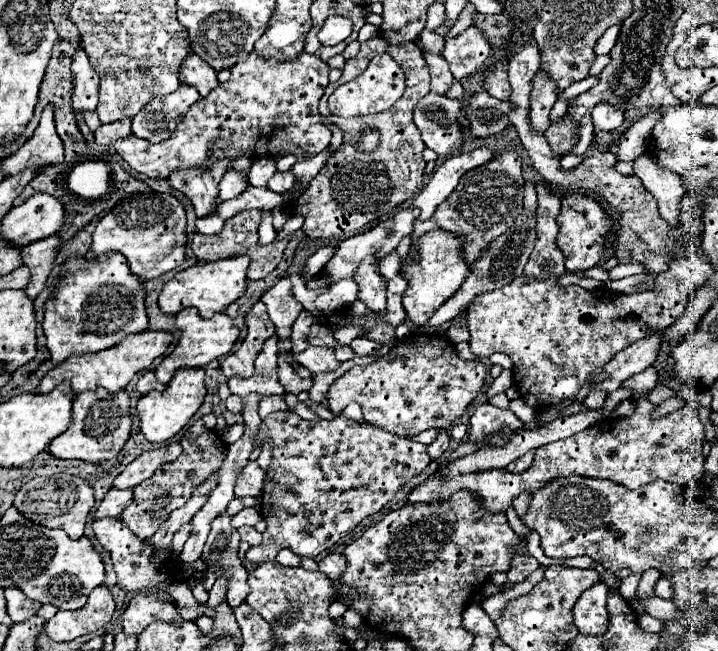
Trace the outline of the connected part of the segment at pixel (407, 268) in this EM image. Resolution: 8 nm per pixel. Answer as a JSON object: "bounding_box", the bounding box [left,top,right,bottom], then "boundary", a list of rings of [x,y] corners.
{"bounding_box":[400,229,470,327],"boundary":[[[444,229],[428,231],[414,243],[418,249],[420,261],[414,263],[410,253],[402,259],[400,275],[408,281],[408,287],[402,293],[402,305],[406,309],[408,319],[412,319],[418,327],[426,323],[438,311],[438,307],[442,307],[460,289],[460,285],[470,275],[470,265],[464,261],[460,241],[462,239],[456,233],[450,233]]]}

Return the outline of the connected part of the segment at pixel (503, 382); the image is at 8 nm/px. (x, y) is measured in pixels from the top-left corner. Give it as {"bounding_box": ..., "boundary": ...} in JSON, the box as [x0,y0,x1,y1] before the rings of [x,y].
{"bounding_box":[486,369,514,398],"boundary":[[[504,369],[503,372],[494,379],[490,387],[488,388],[488,394],[486,395],[489,398],[505,392],[510,386],[514,384],[514,375],[512,370]]]}

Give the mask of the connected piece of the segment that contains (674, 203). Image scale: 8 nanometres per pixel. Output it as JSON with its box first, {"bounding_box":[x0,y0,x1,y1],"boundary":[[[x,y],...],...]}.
{"bounding_box":[634,155,684,227],"boundary":[[[642,155],[634,161],[634,173],[658,201],[660,215],[672,227],[680,225],[680,201],[684,195],[684,183],[680,175],[660,169],[650,155]]]}

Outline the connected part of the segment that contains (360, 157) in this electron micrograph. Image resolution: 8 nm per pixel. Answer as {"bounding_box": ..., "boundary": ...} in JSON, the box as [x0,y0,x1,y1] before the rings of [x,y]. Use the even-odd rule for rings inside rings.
{"bounding_box":[292,37,430,237],"boundary":[[[374,37],[362,43],[360,53],[346,61],[346,67],[342,71],[342,77],[336,83],[328,83],[324,97],[320,99],[320,115],[332,119],[342,131],[346,145],[340,145],[340,149],[330,157],[328,165],[312,179],[310,187],[292,203],[292,213],[304,215],[304,227],[302,231],[308,237],[342,237],[342,235],[356,235],[366,227],[372,227],[374,223],[384,221],[390,211],[408,201],[414,199],[422,187],[424,187],[424,167],[426,161],[422,159],[424,141],[420,137],[420,131],[416,129],[412,121],[412,109],[420,97],[430,93],[430,73],[428,65],[424,61],[424,51],[416,43],[402,43],[402,45],[390,45],[382,37]],[[372,51],[385,51],[402,67],[406,75],[406,93],[392,105],[388,111],[366,115],[366,117],[332,117],[328,109],[328,97],[334,93],[334,89],[346,81],[352,81],[360,73],[366,71],[368,63],[372,61]],[[366,129],[376,129],[380,133],[380,143],[374,151],[362,153],[358,151],[358,137]]]}

